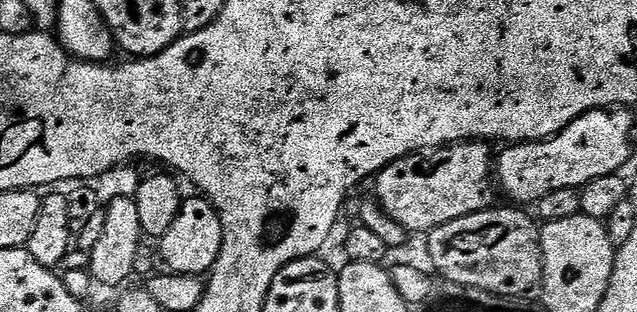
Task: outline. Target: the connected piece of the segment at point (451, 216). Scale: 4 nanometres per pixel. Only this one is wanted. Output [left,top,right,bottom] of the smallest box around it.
[375,140,498,234]

